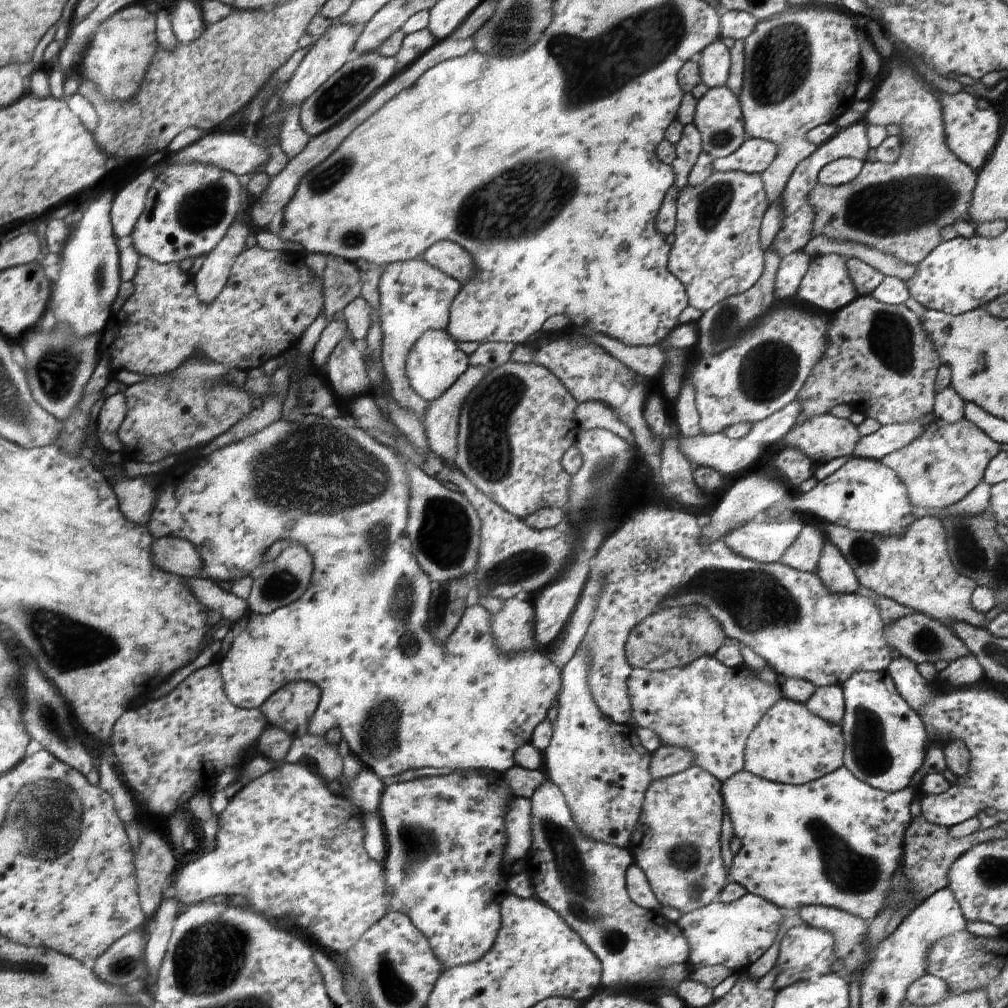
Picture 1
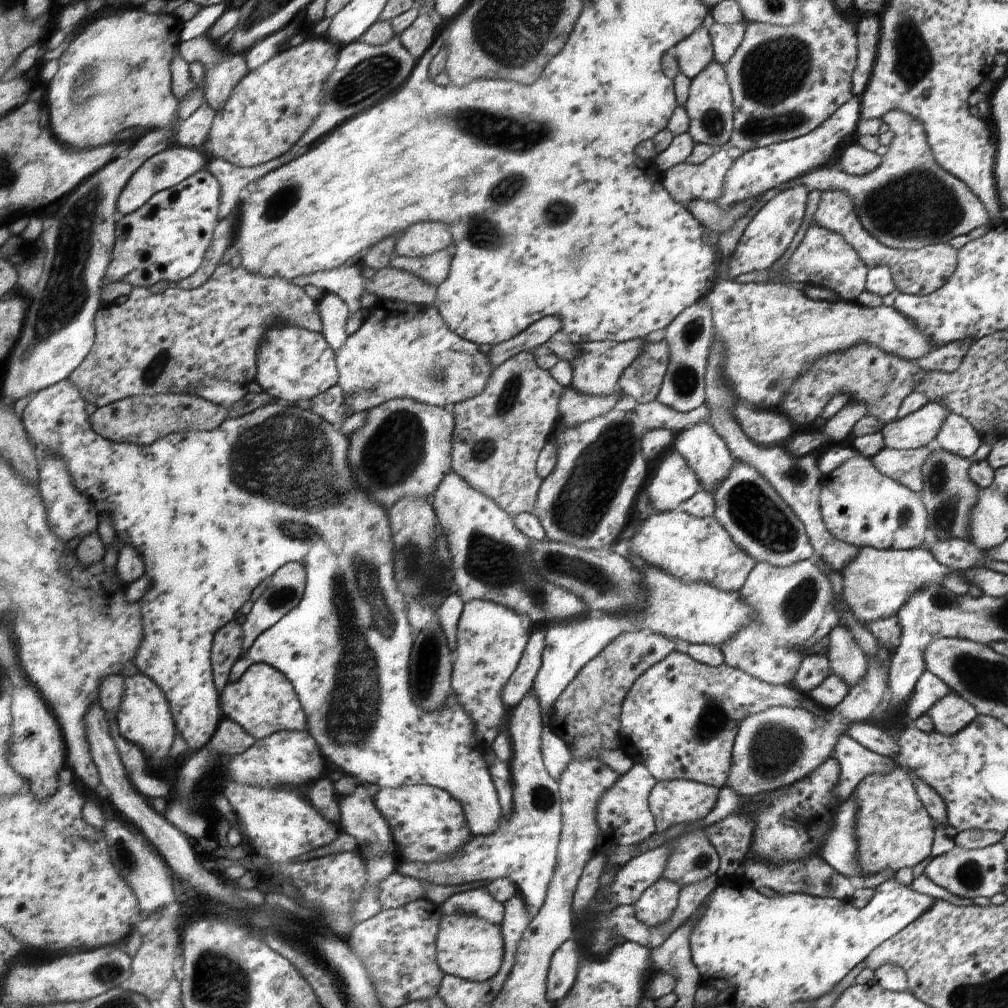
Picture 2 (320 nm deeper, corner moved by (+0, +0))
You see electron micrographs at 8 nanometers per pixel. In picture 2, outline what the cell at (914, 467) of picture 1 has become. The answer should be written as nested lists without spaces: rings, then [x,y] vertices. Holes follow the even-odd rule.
[[[935,443],[919,449],[891,449],[886,446],[875,454],[872,464],[879,473],[899,482],[912,492],[920,493],[923,489],[921,466],[924,459],[935,449]]]

